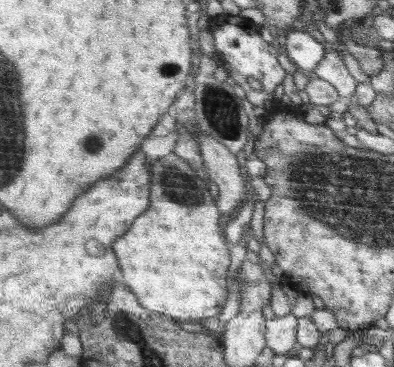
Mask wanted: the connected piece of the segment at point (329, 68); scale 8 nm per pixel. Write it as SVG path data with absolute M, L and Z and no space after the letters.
M332 40L327 44L326 55L317 65L312 75L331 83L336 88L339 97L350 98L355 94L358 85L349 74L339 55L339 48Z

